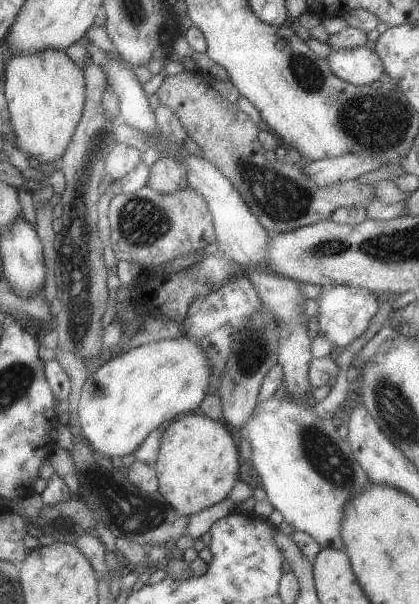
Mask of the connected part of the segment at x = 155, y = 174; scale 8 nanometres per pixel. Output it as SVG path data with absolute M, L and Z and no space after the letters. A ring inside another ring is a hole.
M159 157L150 166L147 185L163 194L177 192L188 186L187 166L175 158Z

